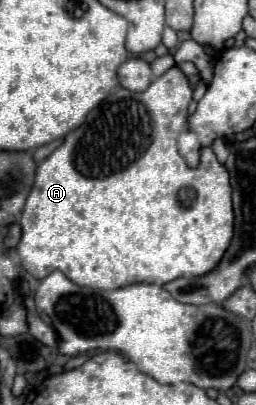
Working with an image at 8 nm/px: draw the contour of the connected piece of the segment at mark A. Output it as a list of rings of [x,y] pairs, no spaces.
[[[174,66],[174,68],[170,68],[166,74],[162,74],[160,78],[156,78],[156,80],[148,86],[148,90],[144,90],[144,92],[140,92],[140,94],[138,94],[138,92],[124,90],[124,88],[116,88],[116,90],[112,90],[112,94],[110,94],[98,108],[94,108],[94,110],[86,116],[84,124],[66,136],[64,144],[62,144],[60,148],[56,148],[56,150],[54,150],[54,152],[52,152],[52,154],[38,166],[38,170],[36,170],[36,182],[34,182],[34,186],[32,186],[32,192],[30,192],[30,196],[28,196],[28,200],[26,200],[26,206],[24,206],[24,210],[22,210],[22,216],[20,216],[22,236],[20,236],[20,242],[18,242],[16,250],[18,250],[18,256],[20,256],[20,260],[22,260],[22,272],[24,272],[24,278],[27,274],[34,276],[34,278],[46,278],[52,270],[60,270],[60,272],[64,272],[68,278],[72,278],[72,282],[80,282],[80,286],[98,288],[98,290],[116,290],[116,288],[120,288],[120,286],[128,286],[128,284],[132,284],[132,282],[156,282],[156,284],[164,286],[164,284],[168,284],[168,282],[172,282],[172,280],[176,280],[176,278],[194,278],[194,276],[202,276],[202,274],[206,274],[208,270],[212,270],[212,268],[220,262],[222,254],[226,252],[226,248],[228,248],[228,244],[230,244],[230,240],[232,240],[232,222],[234,222],[234,214],[232,214],[232,198],[230,198],[230,196],[232,196],[232,188],[230,188],[230,182],[228,182],[228,172],[226,172],[226,168],[216,160],[212,148],[204,148],[204,150],[202,150],[202,164],[200,164],[198,168],[194,168],[194,170],[188,168],[186,162],[184,162],[184,158],[178,154],[176,140],[178,140],[178,134],[186,128],[188,104],[190,104],[190,102],[192,102],[192,88],[190,88],[186,76]]]

